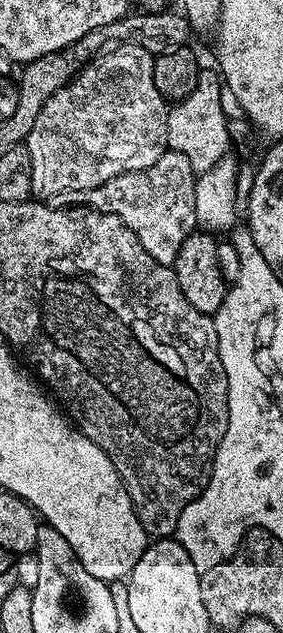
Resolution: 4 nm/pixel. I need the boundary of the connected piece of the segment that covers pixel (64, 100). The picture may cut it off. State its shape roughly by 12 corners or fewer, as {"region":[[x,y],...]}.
{"region":[[96,55],[25,145],[38,198],[168,150],[155,55]]}

